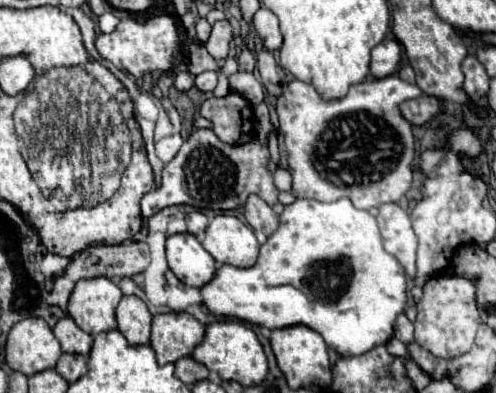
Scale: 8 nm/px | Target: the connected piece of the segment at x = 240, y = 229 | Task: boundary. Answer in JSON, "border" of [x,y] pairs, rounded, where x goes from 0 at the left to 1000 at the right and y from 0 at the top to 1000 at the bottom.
{"border":[[[466,537],[440,542],[423,575],[415,580],[415,601],[411,601],[411,616],[407,626],[427,646],[427,656],[435,662],[440,677],[452,677],[452,672],[464,672],[464,677],[476,677],[476,682],[504,682],[512,677],[520,662],[524,626],[536,621],[544,601],[536,601],[532,590],[514,588],[500,565],[486,562],[474,547],[466,545]]]}

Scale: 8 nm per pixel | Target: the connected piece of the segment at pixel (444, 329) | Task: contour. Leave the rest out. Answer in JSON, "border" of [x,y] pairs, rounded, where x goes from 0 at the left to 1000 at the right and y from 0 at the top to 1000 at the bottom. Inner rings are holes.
{"border":[[[875,702],[855,723],[855,753],[847,758],[835,819],[835,870],[851,885],[867,891],[875,906],[887,911],[919,911],[940,901],[956,875],[960,835],[968,830],[960,753],[956,753],[956,718],[923,702]]]}

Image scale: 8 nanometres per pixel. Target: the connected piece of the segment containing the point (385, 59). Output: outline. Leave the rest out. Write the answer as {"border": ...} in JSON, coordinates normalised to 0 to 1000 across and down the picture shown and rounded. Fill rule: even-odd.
{"border":[[[770,102],[750,122],[746,137],[746,188],[754,198],[778,198],[794,188],[806,168],[806,112],[798,102]]]}

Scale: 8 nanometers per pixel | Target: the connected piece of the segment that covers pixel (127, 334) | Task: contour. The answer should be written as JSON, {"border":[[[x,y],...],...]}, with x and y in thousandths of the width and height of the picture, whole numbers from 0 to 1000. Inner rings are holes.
{"border":[[[246,753],[234,784],[234,819],[242,850],[262,875],[298,875],[302,870],[302,819],[306,799],[278,753]]]}

